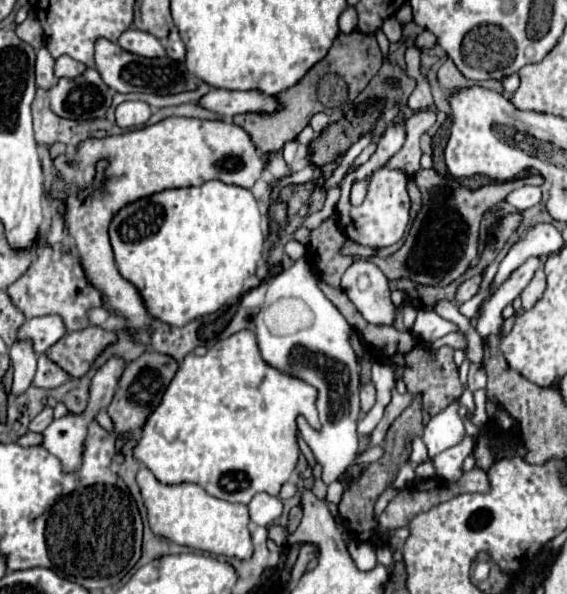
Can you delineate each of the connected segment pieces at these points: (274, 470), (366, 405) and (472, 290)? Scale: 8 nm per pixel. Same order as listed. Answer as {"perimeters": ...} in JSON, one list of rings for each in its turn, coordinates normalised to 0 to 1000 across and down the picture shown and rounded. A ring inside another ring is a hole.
{"perimeters":[[[[429,554],[383,574],[358,601],[344,594],[326,601],[280,685],[252,719],[238,769],[259,783],[284,813],[347,813],[369,833],[407,847],[436,850],[457,827],[492,833],[499,813],[517,803],[531,766],[524,749],[524,702],[538,702],[552,722],[563,722],[556,668],[559,662],[549,648],[524,635],[506,635],[506,628],[492,628],[492,621],[471,614],[457,594],[450,561]]],[[[647,645],[637,655],[637,695],[647,695],[661,682],[661,652],[658,645]]],[[[845,460],[845,463],[838,463],[838,466],[824,470],[824,473],[810,483],[810,490],[806,490],[806,497],[802,497],[802,510],[806,510],[806,513],[820,510],[824,503],[831,503],[831,500],[845,490],[848,473],[852,473],[852,463],[855,463],[855,460]]]]}

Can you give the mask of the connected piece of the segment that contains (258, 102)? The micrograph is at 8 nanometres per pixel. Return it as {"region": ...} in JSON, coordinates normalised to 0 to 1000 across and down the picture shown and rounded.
{"region":[[[376,150],[369,153],[351,177],[369,187],[383,187],[393,194],[422,194],[422,190],[478,190],[485,184],[485,163],[467,163],[457,150],[443,153],[404,153],[404,150]]]}

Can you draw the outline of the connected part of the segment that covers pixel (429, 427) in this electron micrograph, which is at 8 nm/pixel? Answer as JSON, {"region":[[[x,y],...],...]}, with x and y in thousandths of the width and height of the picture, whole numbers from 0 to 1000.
{"region":[[[810,678],[792,682],[781,695],[760,702],[760,709],[746,722],[746,742],[757,756],[757,766],[767,769],[771,763],[806,749],[820,736],[817,705],[806,699]]]}

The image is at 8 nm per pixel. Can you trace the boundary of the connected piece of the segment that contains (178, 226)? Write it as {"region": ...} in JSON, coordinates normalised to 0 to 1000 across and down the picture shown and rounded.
{"region":[[[365,305],[351,315],[284,322],[217,348],[196,372],[192,399],[210,460],[245,487],[259,524],[273,537],[316,551],[425,500],[432,470],[453,456],[464,433],[467,382],[453,335],[439,318]]]}

